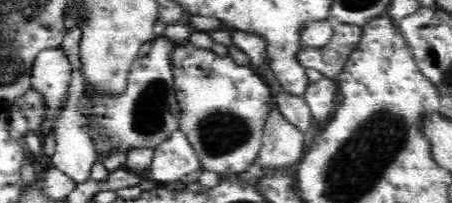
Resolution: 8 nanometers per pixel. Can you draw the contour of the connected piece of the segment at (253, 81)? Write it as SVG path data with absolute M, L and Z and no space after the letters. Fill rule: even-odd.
M188 39L176 41L171 46L170 61L178 107L181 108L179 130L193 146L201 168L220 175L251 169L261 151L263 129L269 112L274 108L271 85L267 85L251 67L238 65L230 55L221 56L212 50L197 49Z

